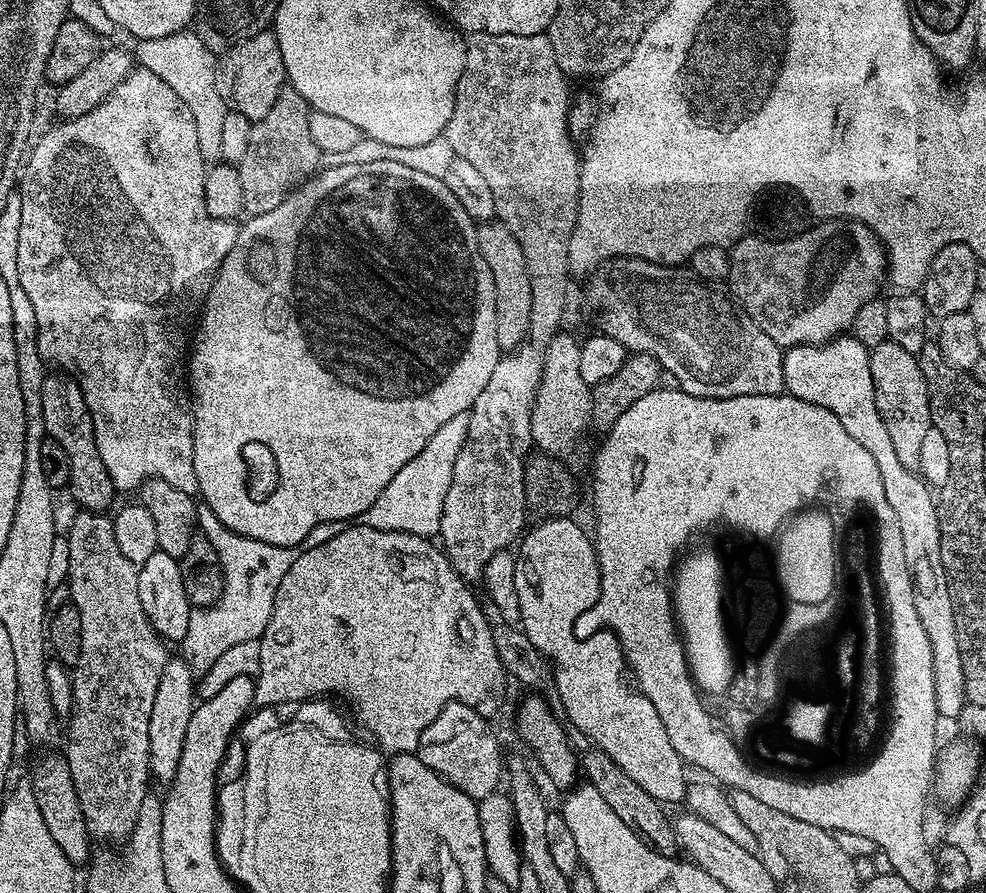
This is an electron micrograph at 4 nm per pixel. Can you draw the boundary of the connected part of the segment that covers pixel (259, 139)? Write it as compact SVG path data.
M290 86L278 94L278 102L270 106L266 118L255 121L250 130L250 143L240 163L242 202L249 217L270 214L281 204L289 192L300 187L305 180L316 175L321 167L322 153L308 133L308 104Z

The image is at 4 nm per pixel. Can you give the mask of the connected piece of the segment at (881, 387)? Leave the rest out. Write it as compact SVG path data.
M887 339L877 348L871 349L868 357L870 374L874 378L878 414L882 414L882 422L886 422L886 431L890 433L894 454L902 462L902 466L916 470L926 430L934 427L926 378L922 378L917 353L902 350L902 346Z

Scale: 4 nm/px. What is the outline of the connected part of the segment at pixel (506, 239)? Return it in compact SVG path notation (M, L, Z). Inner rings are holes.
M499 222L481 223L476 229L476 241L478 250L482 258L486 258L486 266L490 266L490 274L494 278L494 326L498 346L502 350L514 349L524 343L530 322L530 274L526 270L522 246L518 246L518 238L514 238L514 234L510 234L510 230L506 230L506 226Z

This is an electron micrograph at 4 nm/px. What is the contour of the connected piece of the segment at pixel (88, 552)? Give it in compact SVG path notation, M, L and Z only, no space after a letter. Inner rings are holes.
M77 511L72 525L68 528L66 539L70 546L70 570L66 581L66 592L69 592L70 603L78 610L82 618L82 634L80 635L80 657L75 668L71 669L72 677L72 711L68 724L68 752L66 759L68 769L74 778L74 790L78 794L78 804L82 806L82 814L86 818L88 835L96 840L120 840L127 841L128 835L134 830L134 822L138 822L138 810L142 802L150 795L150 710L154 707L154 696L158 694L158 684L162 678L162 670L168 665L170 653L169 645L160 639L154 626L146 618L146 610L142 610L142 602L138 599L138 574L139 567L130 562L130 558L122 555L117 539L114 538L114 526L112 516L104 512Z

